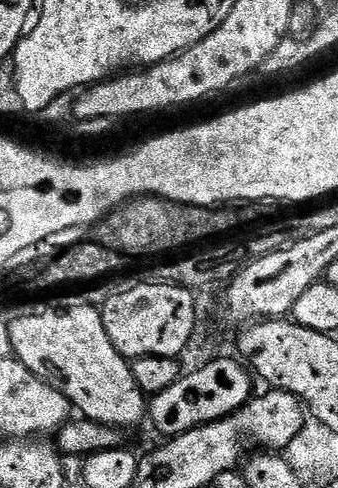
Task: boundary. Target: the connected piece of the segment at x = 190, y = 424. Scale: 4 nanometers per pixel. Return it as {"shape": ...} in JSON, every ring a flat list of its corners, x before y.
{"shape":[[222,355,215,356,213,361,196,371,183,372,182,378,172,383,172,387,155,393,149,398,149,424,154,424,155,431,163,433,162,437,169,439,234,413,252,397,251,374,248,369,247,373,240,362]]}

